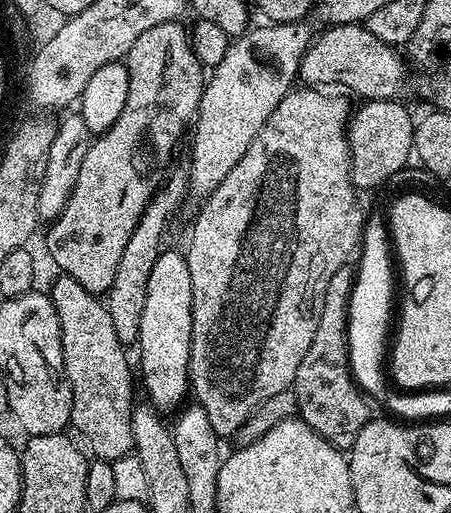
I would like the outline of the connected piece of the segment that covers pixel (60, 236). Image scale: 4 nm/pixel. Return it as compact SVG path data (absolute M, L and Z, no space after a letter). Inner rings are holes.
M178 20L160 22L160 26L144 30L144 34L132 42L132 50L128 50L124 63L128 70L128 102L124 102L124 110L120 110L120 118L116 118L114 125L91 139L80 174L76 174L76 186L64 210L46 232L46 248L50 251L51 262L59 268L57 271L80 282L84 290L95 294L109 292L112 278L116 278L120 254L124 254L124 246L128 246L128 238L132 238L136 222L140 222L148 202L162 187L171 167L169 164L174 160L174 151L197 117L204 87L204 67L193 49L191 33L187 25Z

